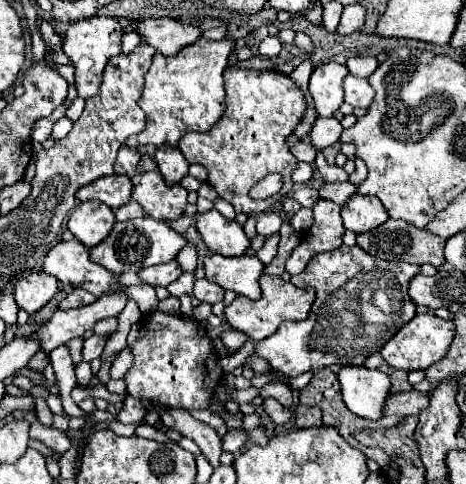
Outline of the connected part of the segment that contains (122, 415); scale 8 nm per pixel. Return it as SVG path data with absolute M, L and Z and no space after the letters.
M127 395L127 409L123 407L115 417L119 423L141 423L145 419L145 405L139 399L133 399Z

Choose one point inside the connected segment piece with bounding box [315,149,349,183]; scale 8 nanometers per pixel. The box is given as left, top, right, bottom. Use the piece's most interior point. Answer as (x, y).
(330, 173)

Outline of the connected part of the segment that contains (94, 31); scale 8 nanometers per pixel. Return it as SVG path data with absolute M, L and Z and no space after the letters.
M95 15L91 19L81 19L81 21L73 23L67 29L67 33L63 37L63 51L65 51L65 55L71 59L71 63L75 67L75 81L77 81L79 97L87 99L87 97L91 97L91 95L95 95L99 91L103 67L113 55L121 53L123 35L125 35L123 27L121 27L121 23L117 19L101 17L101 15Z

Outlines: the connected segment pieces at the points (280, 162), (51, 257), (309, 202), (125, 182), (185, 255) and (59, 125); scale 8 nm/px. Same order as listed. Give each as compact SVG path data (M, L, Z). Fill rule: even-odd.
M229 65L225 77L225 113L223 117L215 123L215 127L211 127L205 133L187 133L183 135L183 139L179 141L179 149L185 155L185 159L189 163L201 163L207 169L207 183L213 185L213 189L217 191L217 195L225 201L229 201L237 213L259 213L259 211L269 211L271 207L279 205L279 199L283 195L287 195L293 187L291 181L291 173L297 167L297 159L295 155L287 149L285 139L295 131L295 127L299 125L303 113L305 113L305 99L301 89L291 81L289 75L283 75L279 71L247 71L247 69L237 69L235 65ZM267 173L279 173L283 177L283 187L277 195L273 195L271 199L261 199L255 201L249 195L249 191L267 177Z
M77 239L73 241L61 241L45 257L45 269L47 275L53 275L57 281L67 285L83 285L87 281L87 291L93 291L97 297L101 297L105 291L113 289L119 283L115 281L115 275L107 271L105 267L99 267L91 263L89 251L85 245Z
M310 187L299 188L293 197L302 207L306 208L312 208L320 198L318 190Z
M109 175L101 177L77 191L79 201L101 201L111 209L117 209L129 203L129 177L127 175Z
M187 241L185 247L177 255L177 263L183 267L183 271L195 271L197 267L197 247L193 241Z
M61 117L61 119L55 123L51 135L53 135L55 139L63 139L71 129L73 129L73 121L71 121L69 117Z

